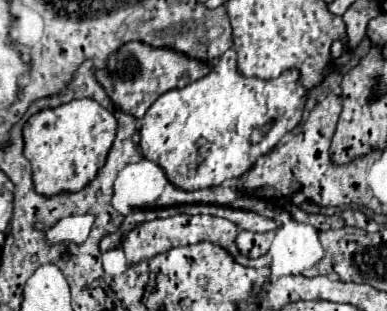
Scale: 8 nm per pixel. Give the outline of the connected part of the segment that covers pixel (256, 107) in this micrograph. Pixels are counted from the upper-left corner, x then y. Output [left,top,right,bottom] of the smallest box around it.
[141,48,305,190]

